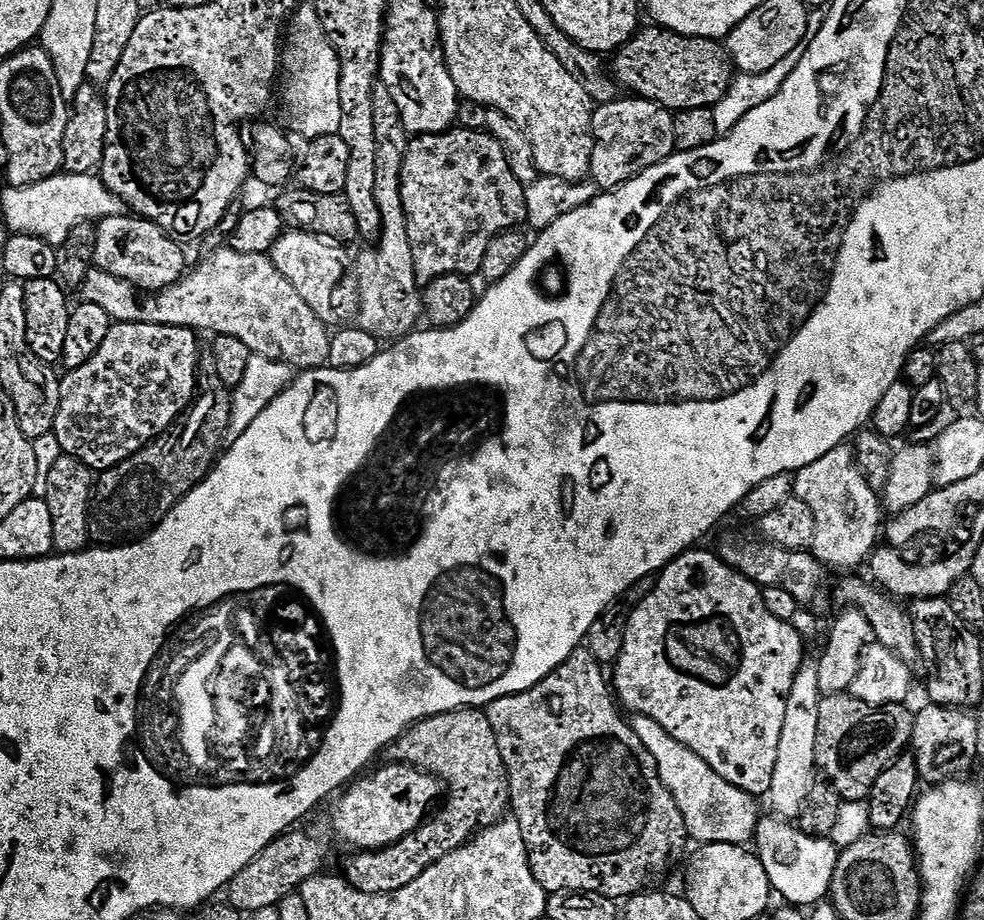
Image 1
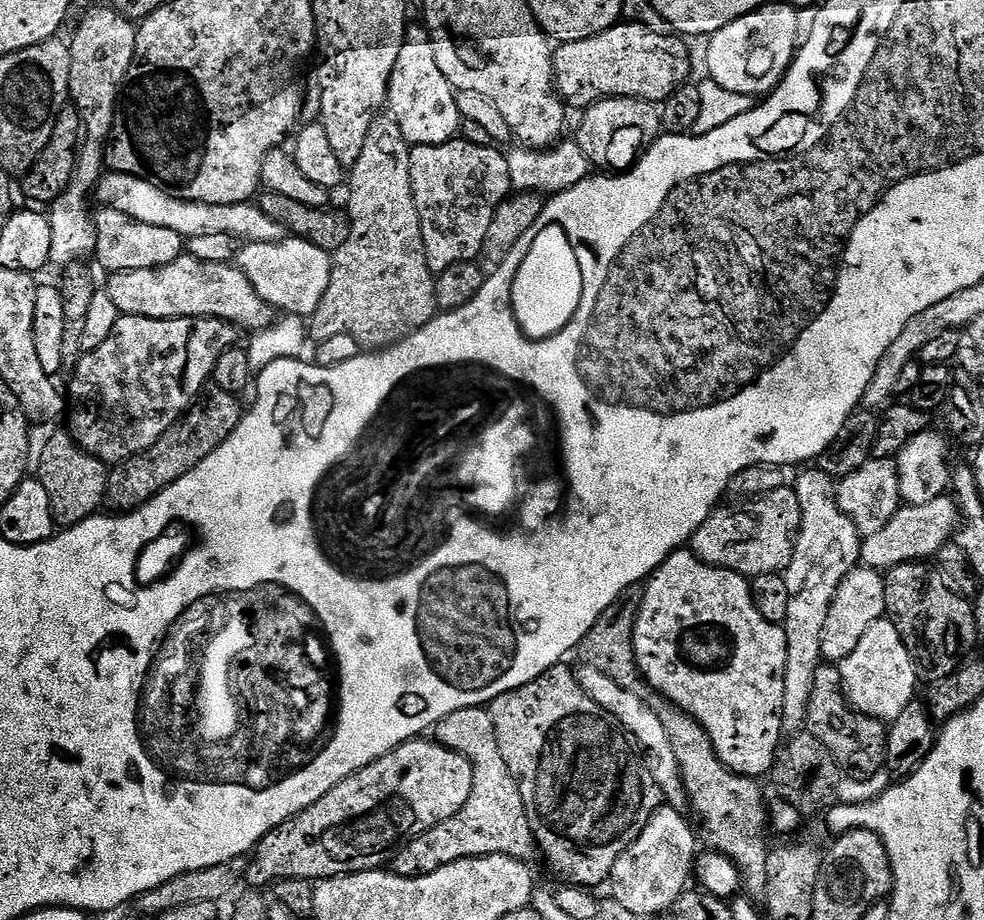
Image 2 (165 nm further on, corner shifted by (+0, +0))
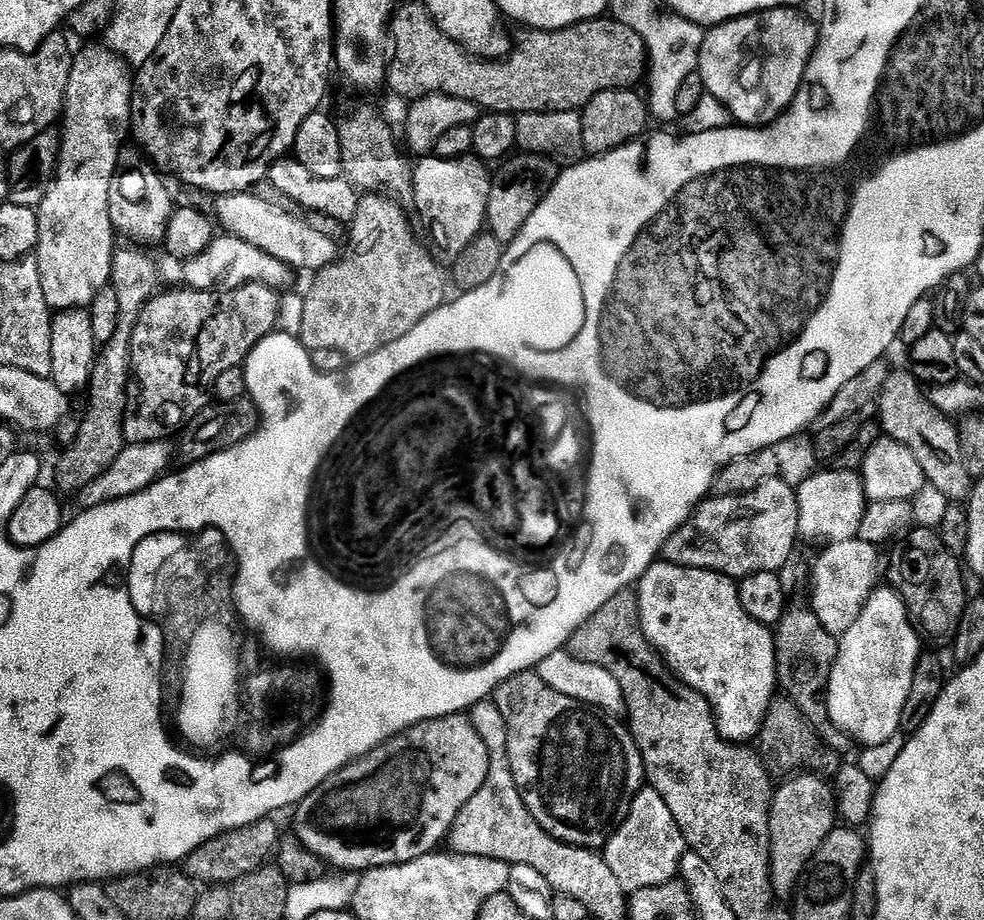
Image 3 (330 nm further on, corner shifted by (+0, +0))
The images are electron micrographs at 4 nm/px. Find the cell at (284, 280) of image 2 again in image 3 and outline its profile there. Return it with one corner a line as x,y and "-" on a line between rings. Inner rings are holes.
217,235
212,239
210,246
206,246
206,250
202,250
202,254
183,261
184,280
188,283
185,285
191,291
219,292
221,290
234,290
247,284
265,284
277,290
289,287
287,284
291,282
292,276
294,277
293,269
278,262
278,258
258,250
240,236
223,235

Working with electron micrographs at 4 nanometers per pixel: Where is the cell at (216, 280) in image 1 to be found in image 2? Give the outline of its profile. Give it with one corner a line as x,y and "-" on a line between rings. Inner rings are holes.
187,254
161,268
143,268
114,272
107,277
106,291
114,306
125,316
141,316
155,320
189,320
195,316
213,316
235,324
237,329
259,330
274,323
274,309
254,290
254,286
231,263
202,262

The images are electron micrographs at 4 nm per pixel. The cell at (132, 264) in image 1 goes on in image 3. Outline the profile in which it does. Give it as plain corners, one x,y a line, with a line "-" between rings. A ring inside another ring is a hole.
128,146
120,153
120,169
110,182
110,222
125,241
136,246
163,245
166,226
174,211
172,196
159,176
157,165
149,162
135,147

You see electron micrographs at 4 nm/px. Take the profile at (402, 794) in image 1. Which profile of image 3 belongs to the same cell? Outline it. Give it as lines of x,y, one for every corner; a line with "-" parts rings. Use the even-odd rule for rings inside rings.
467,715
423,720
404,732
396,733
365,756
352,760
345,768
339,768
326,782
322,782
322,786
295,805
295,839
325,865
332,867
333,864
336,867
333,869
348,874
363,874
373,868
414,862
433,855
447,841
462,806
482,790
489,770
490,754
486,742
482,742

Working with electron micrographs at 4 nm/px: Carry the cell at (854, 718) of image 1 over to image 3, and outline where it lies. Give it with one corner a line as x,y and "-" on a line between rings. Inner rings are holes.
791,605
783,614
779,624
774,628
776,637
776,679
786,691
787,699
802,710
802,714
810,722
810,726
824,739
827,748
847,754
854,748
854,741
841,732
828,716
826,689
832,673
832,663
836,660
838,647
837,637
823,629
822,624
813,611
804,606

